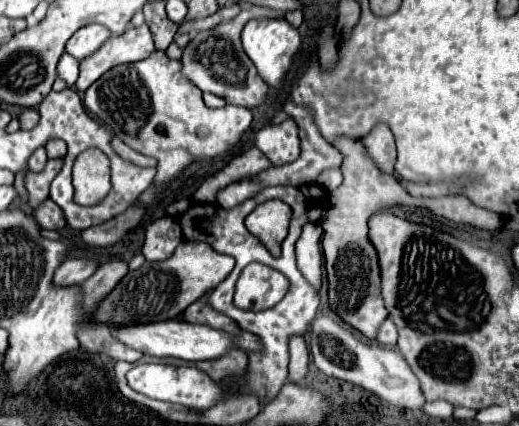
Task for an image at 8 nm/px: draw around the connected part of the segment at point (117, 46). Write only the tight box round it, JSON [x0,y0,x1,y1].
[75,25,155,93]

